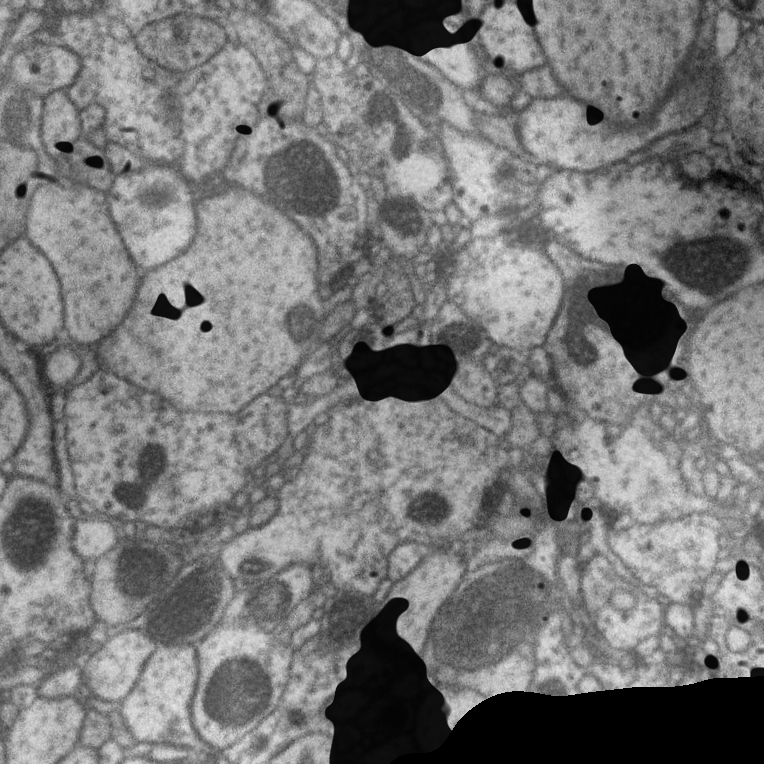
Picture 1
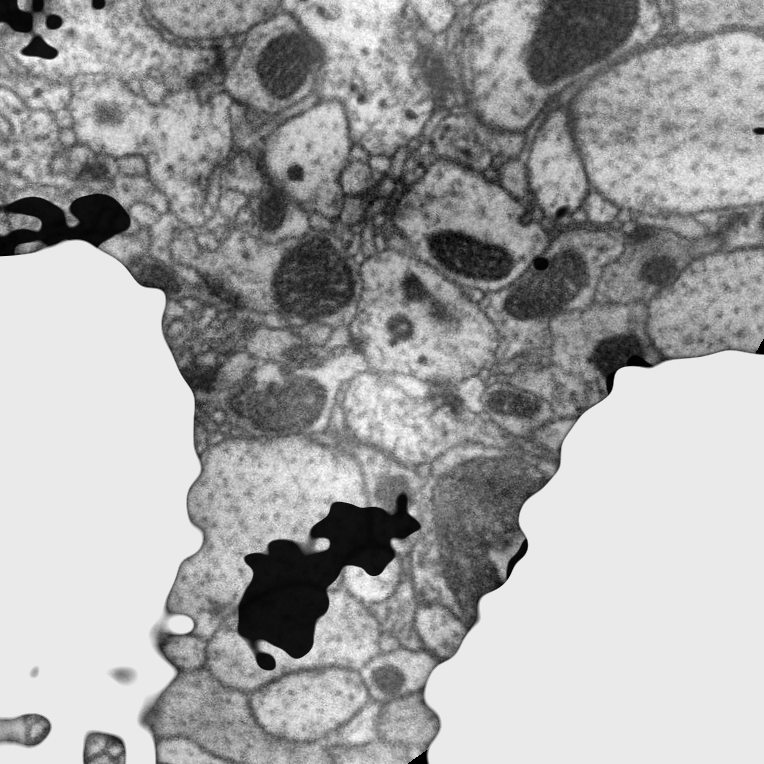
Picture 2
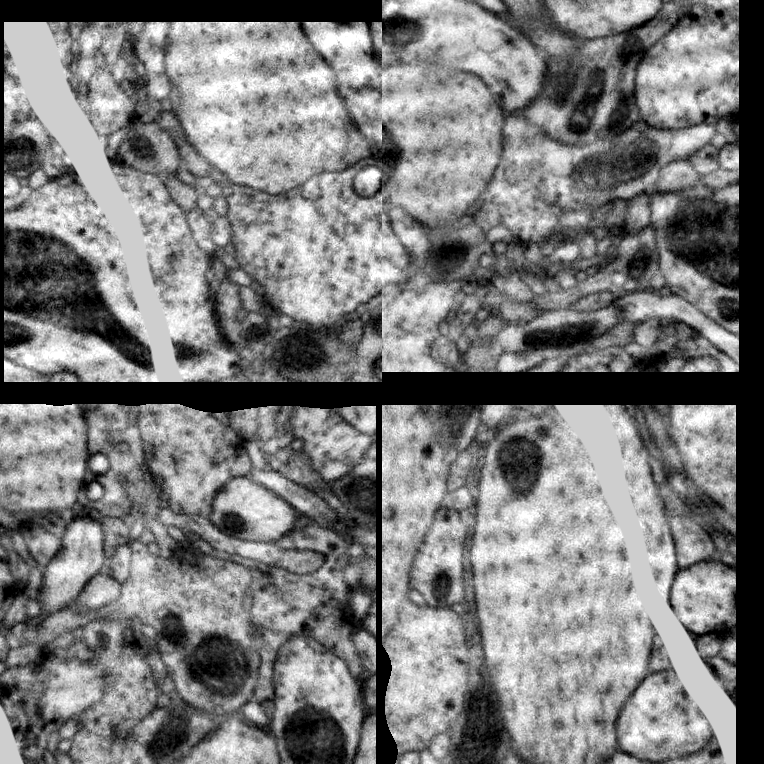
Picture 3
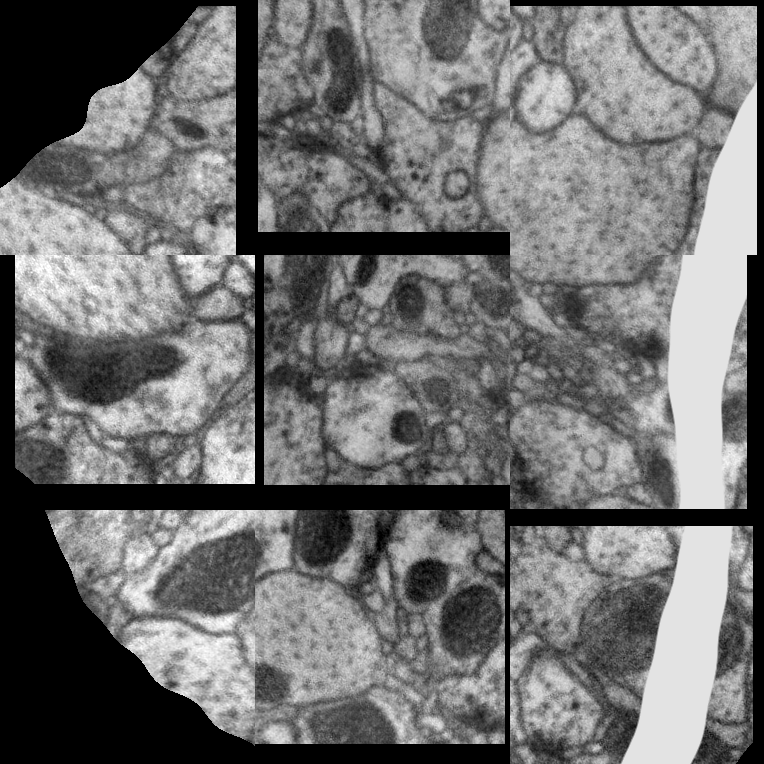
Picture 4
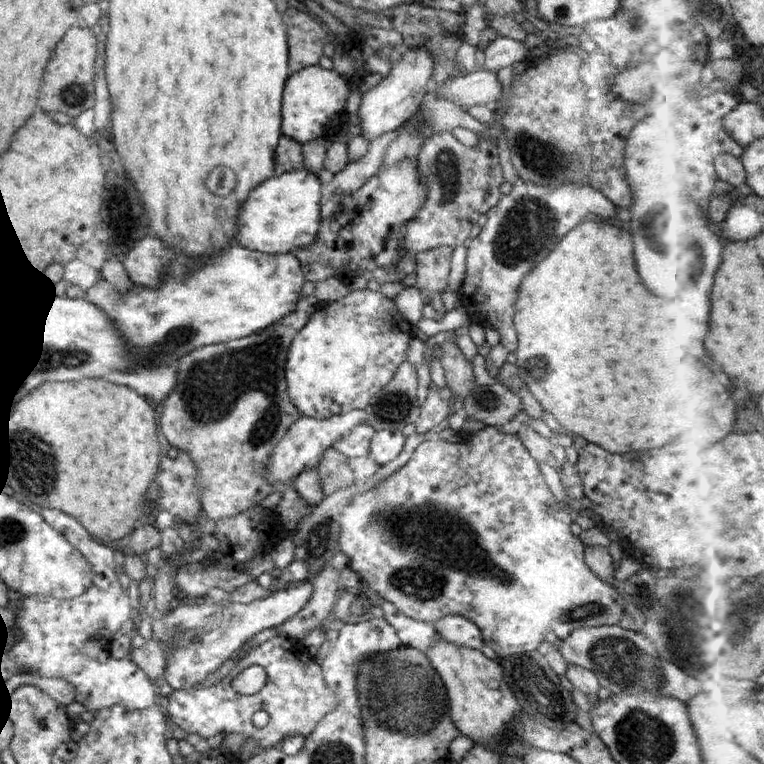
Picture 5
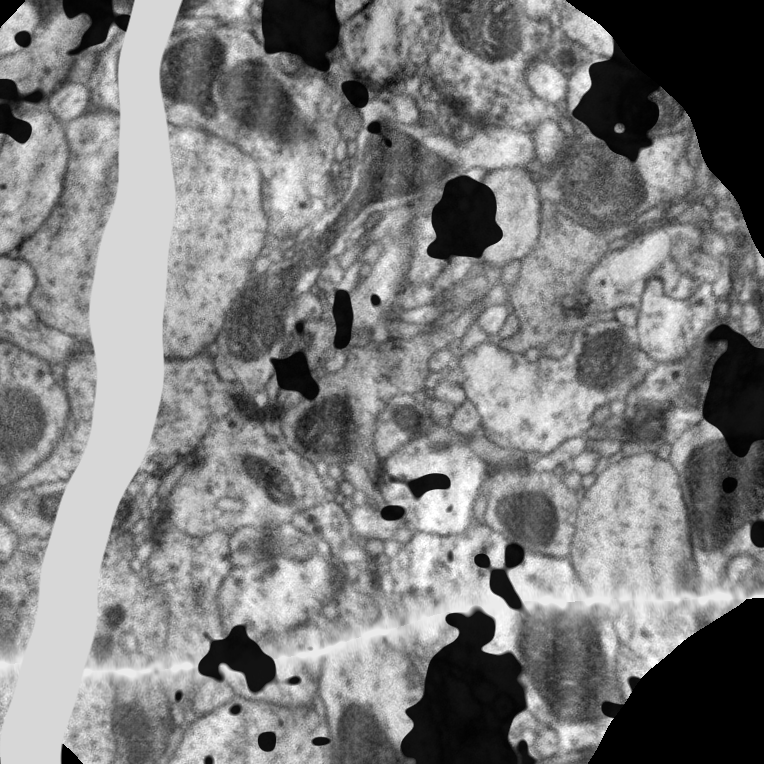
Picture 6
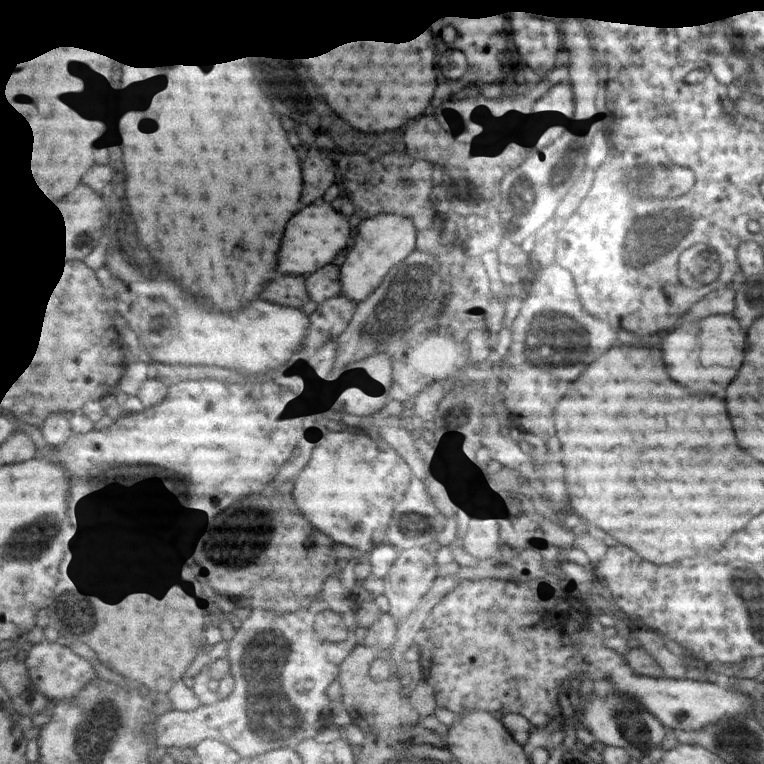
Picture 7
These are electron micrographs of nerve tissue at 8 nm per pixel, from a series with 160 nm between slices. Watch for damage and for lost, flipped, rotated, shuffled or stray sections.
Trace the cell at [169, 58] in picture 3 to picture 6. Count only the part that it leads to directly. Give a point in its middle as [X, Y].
[189, 238]

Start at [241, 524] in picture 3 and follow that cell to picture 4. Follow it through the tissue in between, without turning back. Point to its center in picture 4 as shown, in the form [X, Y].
[293, 18]

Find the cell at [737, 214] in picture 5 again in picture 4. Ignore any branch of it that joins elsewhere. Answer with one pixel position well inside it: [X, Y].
[550, 32]

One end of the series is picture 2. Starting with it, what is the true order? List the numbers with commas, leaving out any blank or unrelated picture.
2, 6, 4, 7, 1, 5, 3

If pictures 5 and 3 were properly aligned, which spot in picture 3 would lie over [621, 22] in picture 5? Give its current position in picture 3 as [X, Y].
[276, 537]

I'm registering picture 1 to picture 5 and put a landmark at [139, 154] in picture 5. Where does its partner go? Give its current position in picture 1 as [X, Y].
[683, 66]

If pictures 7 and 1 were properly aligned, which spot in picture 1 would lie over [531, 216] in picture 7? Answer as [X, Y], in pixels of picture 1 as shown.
[297, 52]

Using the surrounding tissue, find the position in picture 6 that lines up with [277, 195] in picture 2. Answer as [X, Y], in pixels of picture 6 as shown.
[427, 445]

